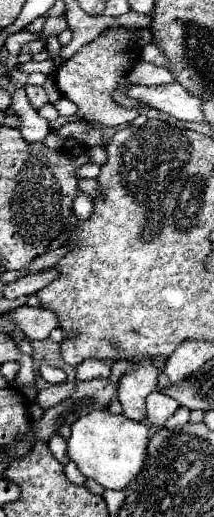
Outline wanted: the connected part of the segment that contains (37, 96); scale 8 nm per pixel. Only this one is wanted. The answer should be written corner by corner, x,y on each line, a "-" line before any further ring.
29,84
29,86
25,86
25,92
27,92
27,98
29,98
29,102
31,102
31,106
33,106
35,110
39,110
43,104
49,102
43,86
33,86
33,84

